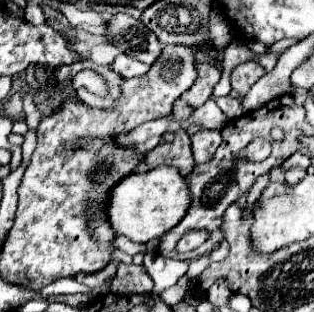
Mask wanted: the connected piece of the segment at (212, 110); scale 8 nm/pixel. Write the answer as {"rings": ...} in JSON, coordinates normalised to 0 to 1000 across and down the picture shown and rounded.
{"rings":[[[666,317],[659,330],[646,330],[640,343],[627,343],[583,394],[576,394],[576,413],[602,413],[608,401],[634,401],[646,413],[697,417],[704,420],[717,407],[729,381],[710,369],[710,356],[685,337],[678,317]]]}

